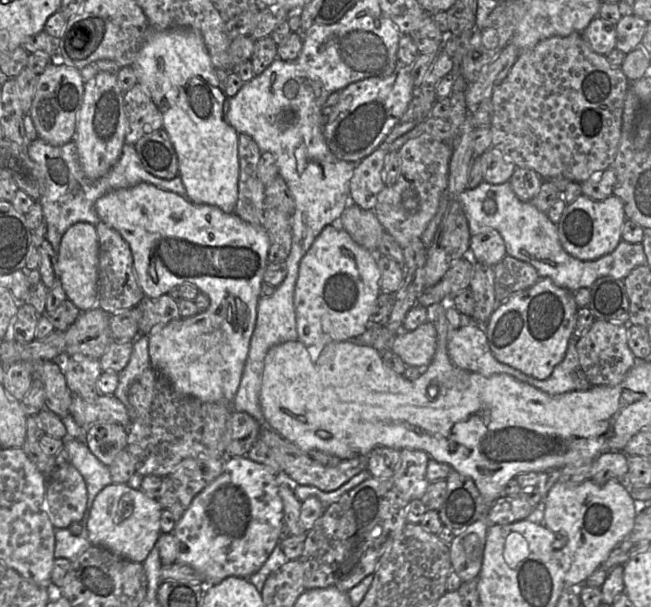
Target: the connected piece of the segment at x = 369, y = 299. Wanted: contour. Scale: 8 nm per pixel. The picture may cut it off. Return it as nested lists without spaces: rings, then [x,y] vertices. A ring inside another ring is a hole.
[[[327,225],[314,240],[310,249],[300,261],[298,278],[294,289],[294,308],[298,340],[303,343],[311,356],[314,350],[322,349],[336,341],[355,340],[370,325],[370,315],[381,293],[381,273],[376,253],[359,244],[339,225]]]

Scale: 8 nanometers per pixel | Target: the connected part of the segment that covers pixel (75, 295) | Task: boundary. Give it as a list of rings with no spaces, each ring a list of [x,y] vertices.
[[[87,222],[73,224],[64,233],[57,253],[60,283],[66,296],[82,312],[97,306],[99,245],[96,227]]]

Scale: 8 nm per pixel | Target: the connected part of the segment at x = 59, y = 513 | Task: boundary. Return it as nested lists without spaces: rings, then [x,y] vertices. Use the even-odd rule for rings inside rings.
[[[70,463],[55,465],[46,477],[46,512],[55,529],[80,522],[87,505],[87,487]]]

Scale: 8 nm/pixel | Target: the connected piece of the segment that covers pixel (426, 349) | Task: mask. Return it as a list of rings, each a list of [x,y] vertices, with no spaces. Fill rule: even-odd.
[[[430,320],[415,330],[398,333],[391,348],[407,366],[423,368],[424,372],[431,364],[436,349],[437,330]]]

